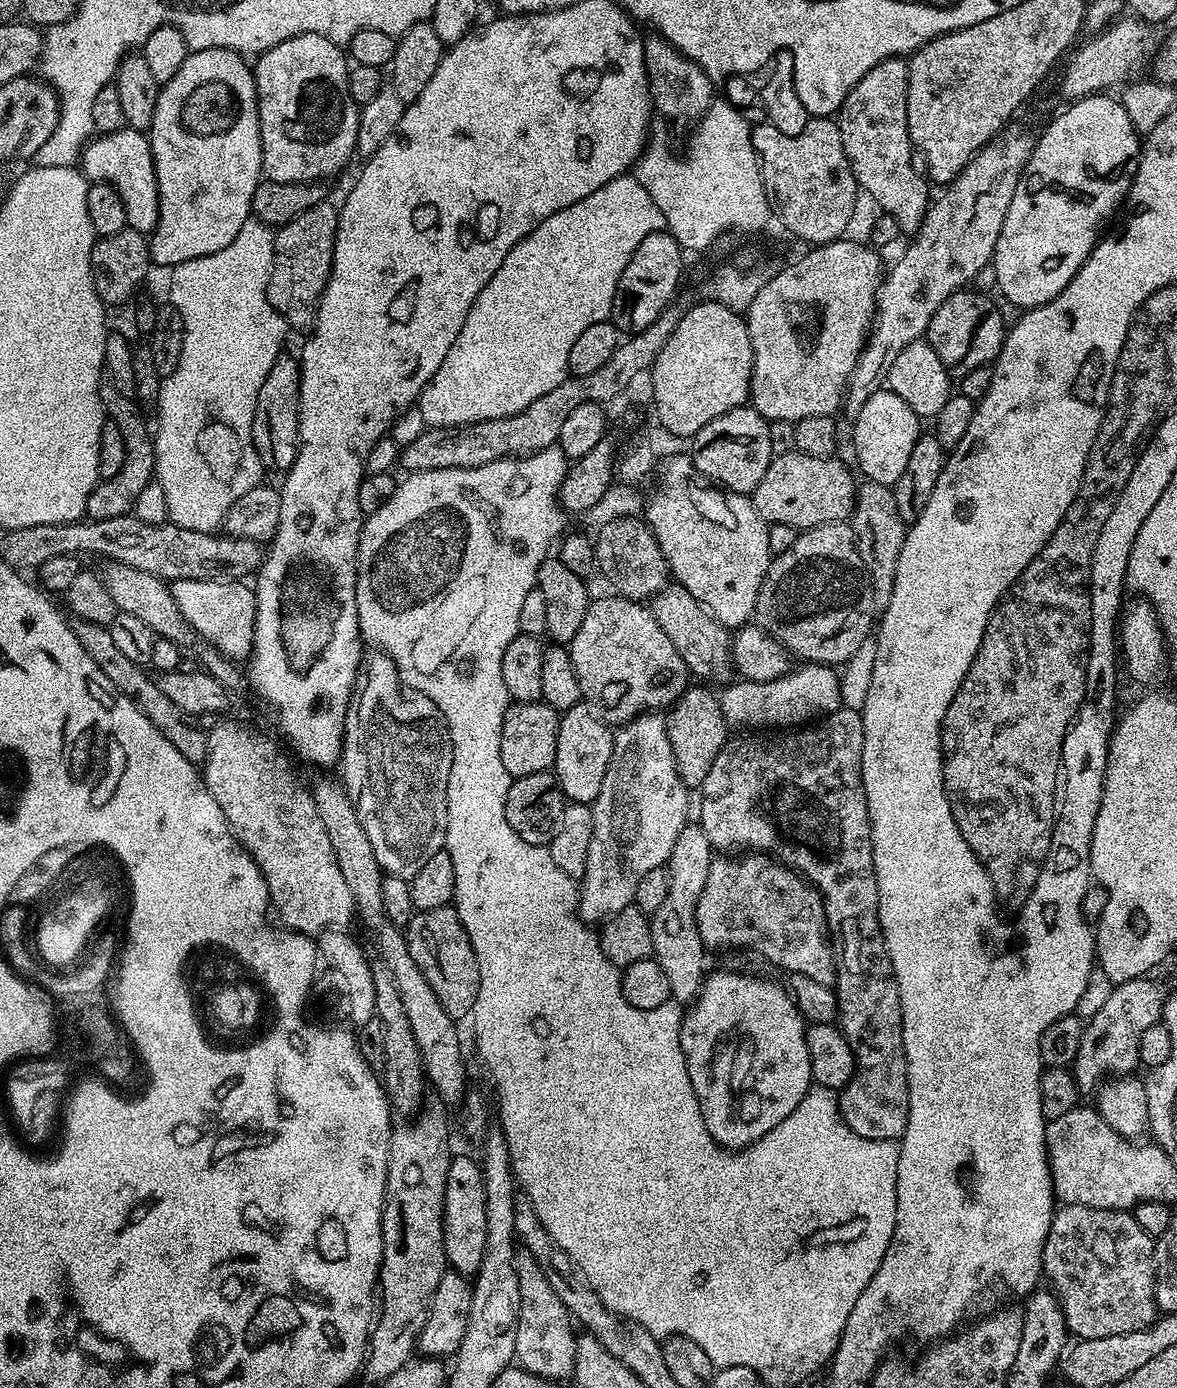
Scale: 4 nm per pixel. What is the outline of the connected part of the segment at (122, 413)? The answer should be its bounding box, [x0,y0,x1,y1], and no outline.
[88,386,156,520]

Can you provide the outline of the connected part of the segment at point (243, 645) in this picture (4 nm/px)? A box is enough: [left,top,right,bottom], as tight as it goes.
[170,580,256,662]

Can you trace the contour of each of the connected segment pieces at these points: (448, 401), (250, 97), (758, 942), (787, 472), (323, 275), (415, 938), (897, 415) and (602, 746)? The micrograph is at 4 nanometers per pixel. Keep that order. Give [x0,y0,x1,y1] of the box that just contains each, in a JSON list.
[[418,174,663,428],[148,47,264,266],[696,854,838,986],[750,451,858,530],[268,202,340,329],[406,906,480,1018],[852,390,922,486],[554,702,614,804]]

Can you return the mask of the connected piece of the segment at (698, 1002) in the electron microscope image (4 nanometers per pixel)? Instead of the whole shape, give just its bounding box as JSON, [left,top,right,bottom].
[680,971,814,1150]

